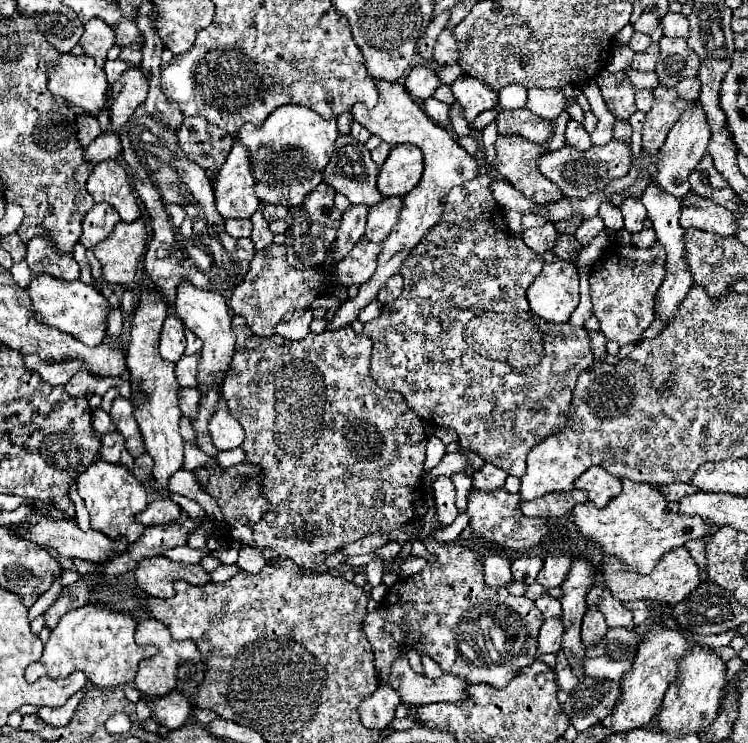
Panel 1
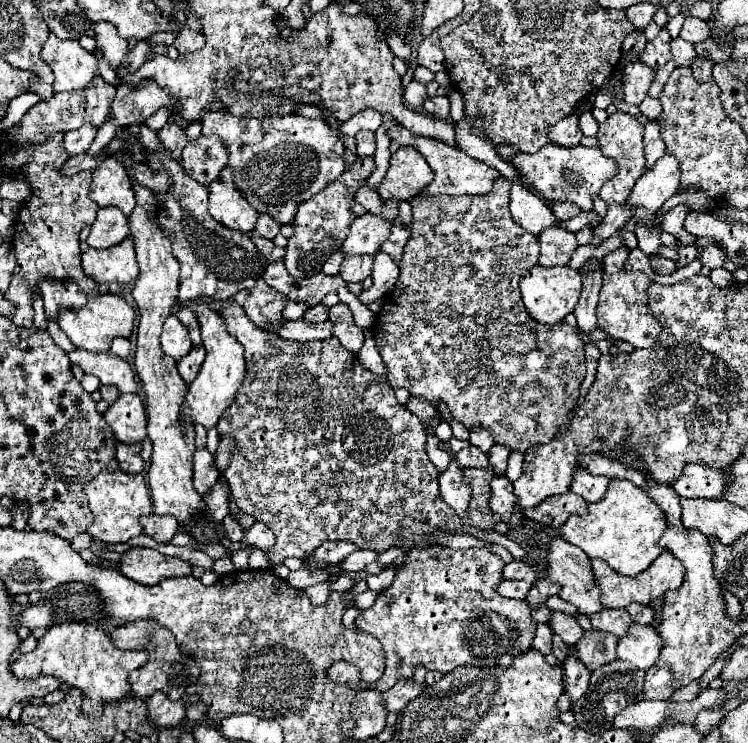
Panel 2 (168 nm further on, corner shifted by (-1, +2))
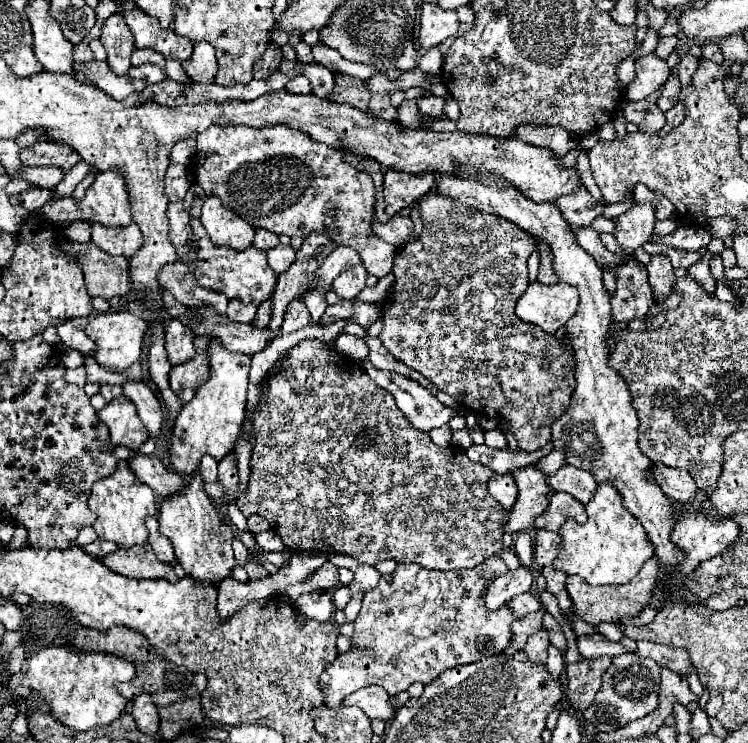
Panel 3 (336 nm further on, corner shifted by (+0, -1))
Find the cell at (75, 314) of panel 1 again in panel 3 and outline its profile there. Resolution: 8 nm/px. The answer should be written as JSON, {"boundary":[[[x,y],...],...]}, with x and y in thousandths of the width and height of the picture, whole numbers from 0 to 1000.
{"boundary":[[[175,420],[130,423],[130,425],[122,425],[119,436],[116,436],[116,452],[130,463],[127,485],[135,493],[148,495],[154,501],[164,501],[167,495],[172,495],[175,490],[189,485],[197,444],[199,444],[199,436],[191,428],[186,428],[186,425],[175,423]]]}

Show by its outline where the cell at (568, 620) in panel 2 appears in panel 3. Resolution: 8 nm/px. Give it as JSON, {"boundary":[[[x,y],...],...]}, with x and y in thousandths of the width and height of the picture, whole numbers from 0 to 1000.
{"boundary":[[[806,853],[793,856],[774,856],[771,859],[771,875],[779,880],[779,886],[801,886],[801,883],[828,883],[841,878],[830,864],[817,864]]]}

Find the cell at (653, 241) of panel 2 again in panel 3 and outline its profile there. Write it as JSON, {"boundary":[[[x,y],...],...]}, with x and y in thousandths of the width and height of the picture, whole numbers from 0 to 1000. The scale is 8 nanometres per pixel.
{"boundary":[[[889,342],[870,345],[865,363],[868,363],[868,382],[873,388],[876,409],[886,409],[894,401],[894,396],[900,393],[900,382],[905,380],[897,350]]]}

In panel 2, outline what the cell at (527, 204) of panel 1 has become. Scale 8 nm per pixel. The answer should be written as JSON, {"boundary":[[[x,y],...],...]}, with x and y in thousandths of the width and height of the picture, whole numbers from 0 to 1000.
{"boundary":[[[730,271],[730,273],[738,279],[738,287],[743,295],[762,295],[775,287],[775,281],[770,281],[770,276],[759,271]]]}

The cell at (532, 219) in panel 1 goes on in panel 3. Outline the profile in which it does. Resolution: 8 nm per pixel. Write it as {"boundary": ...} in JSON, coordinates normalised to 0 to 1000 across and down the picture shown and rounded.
{"boundary":[[[841,266],[841,269],[830,272],[830,275],[811,275],[811,277],[809,277],[809,285],[806,285],[806,291],[809,291],[809,293],[817,293],[817,296],[822,296],[825,291],[836,288],[836,285],[838,285],[844,277],[846,277],[846,266]]]}

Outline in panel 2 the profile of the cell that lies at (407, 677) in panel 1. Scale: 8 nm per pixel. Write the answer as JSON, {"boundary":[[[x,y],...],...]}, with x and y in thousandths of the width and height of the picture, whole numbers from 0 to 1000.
{"boundary":[[[553,914],[532,917],[524,927],[519,927],[519,930],[511,933],[513,946],[516,946],[516,954],[535,960],[551,941],[556,941],[567,930],[567,925],[570,925],[567,919],[564,922],[556,922]]]}

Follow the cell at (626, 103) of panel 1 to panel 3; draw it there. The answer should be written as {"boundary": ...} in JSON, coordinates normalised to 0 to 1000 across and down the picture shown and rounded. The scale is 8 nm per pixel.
{"boundary":[[[868,73],[852,78],[852,105],[838,116],[838,135],[862,135],[873,121],[878,121],[894,105],[894,89],[881,75]]]}

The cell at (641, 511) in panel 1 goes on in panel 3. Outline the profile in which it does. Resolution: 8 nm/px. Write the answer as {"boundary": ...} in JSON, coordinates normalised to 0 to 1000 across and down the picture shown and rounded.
{"boundary":[[[801,651],[795,668],[782,678],[785,703],[771,705],[758,700],[747,719],[753,724],[747,748],[742,751],[742,767],[755,773],[771,773],[790,789],[806,786],[838,786],[854,764],[873,751],[873,732],[868,729],[857,703],[833,681],[833,673],[817,651]]]}

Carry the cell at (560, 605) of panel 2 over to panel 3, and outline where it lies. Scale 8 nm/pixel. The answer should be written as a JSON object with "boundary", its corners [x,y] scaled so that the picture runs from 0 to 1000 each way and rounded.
{"boundary":[[[803,838],[795,847],[821,864],[828,864],[834,857],[832,848],[824,838]]]}

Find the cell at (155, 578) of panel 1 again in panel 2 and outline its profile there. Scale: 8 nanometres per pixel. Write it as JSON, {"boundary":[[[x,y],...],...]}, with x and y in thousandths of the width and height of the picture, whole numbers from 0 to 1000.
{"boundary":[[[174,739],[163,747],[160,755],[163,771],[187,785],[187,787],[209,787],[211,782],[222,777],[246,777],[257,774],[257,760],[238,752],[238,750],[222,750],[206,739]]]}

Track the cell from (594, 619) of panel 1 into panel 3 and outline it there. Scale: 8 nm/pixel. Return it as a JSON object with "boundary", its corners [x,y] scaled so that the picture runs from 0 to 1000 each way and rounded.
{"boundary":[[[814,883],[795,888],[779,888],[774,894],[758,894],[758,942],[763,956],[777,961],[782,958],[803,923],[806,904],[817,896]]]}

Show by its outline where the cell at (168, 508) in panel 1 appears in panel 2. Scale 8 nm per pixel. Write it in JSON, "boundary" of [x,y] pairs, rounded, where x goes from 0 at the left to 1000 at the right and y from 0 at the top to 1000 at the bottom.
{"boundary":[[[195,693],[187,696],[187,707],[195,720],[206,723],[211,731],[225,731],[235,715],[238,715],[238,701],[233,693]]]}

